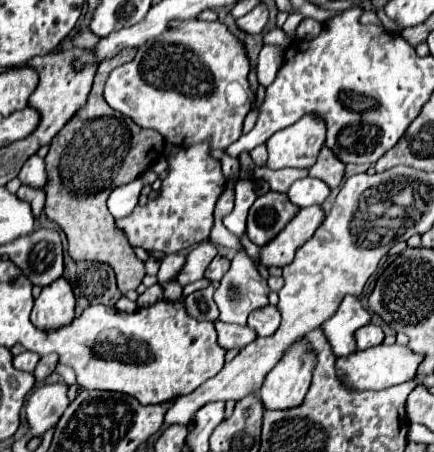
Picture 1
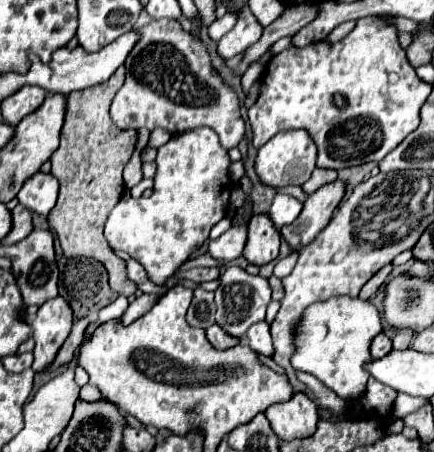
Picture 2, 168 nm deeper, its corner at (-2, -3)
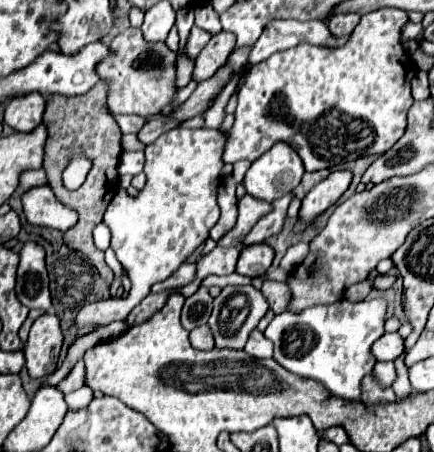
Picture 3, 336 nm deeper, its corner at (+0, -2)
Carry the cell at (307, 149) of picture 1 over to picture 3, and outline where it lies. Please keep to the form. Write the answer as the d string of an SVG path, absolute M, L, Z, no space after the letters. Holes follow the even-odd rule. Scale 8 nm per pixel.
M278 141L250 165L244 185L250 195L270 203L286 193L292 193L304 171L300 155L288 143Z

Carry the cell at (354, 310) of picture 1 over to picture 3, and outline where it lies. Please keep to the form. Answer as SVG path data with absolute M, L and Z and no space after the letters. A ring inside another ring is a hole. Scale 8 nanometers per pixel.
M342 299L332 305L314 305L300 313L284 311L272 319L264 335L274 343L274 359L284 369L322 383L336 397L360 401L362 379L376 363L370 347L384 333L384 313L384 299L366 299L360 303Z

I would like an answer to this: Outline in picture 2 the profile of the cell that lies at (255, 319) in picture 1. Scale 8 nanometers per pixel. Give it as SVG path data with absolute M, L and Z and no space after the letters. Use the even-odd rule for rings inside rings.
M266 322L254 324L252 328L248 328L246 332L246 342L248 346L262 354L262 356L272 356L274 354L274 346L272 346L272 336L270 336L270 326Z

